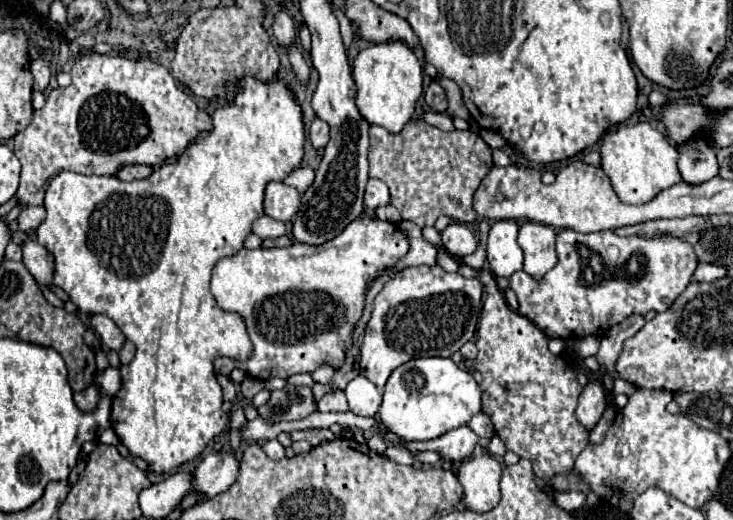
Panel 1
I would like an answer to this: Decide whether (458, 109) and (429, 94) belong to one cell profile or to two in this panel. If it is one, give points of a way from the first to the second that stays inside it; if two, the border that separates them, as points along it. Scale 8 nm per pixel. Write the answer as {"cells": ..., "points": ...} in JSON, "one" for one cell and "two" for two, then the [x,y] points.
{"cells":"two","points":[[435,80],[438,83],[440,83],[440,85],[444,88],[444,91],[446,92],[448,102],[447,112]]}

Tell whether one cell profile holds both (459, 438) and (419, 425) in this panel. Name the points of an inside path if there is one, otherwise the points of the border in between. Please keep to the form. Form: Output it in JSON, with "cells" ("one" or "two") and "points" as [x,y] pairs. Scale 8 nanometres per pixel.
{"cells":"two","points":[[393,431],[406,441],[429,441],[430,439],[441,437],[444,433],[448,433],[448,431],[453,431],[458,427],[468,424]]}

